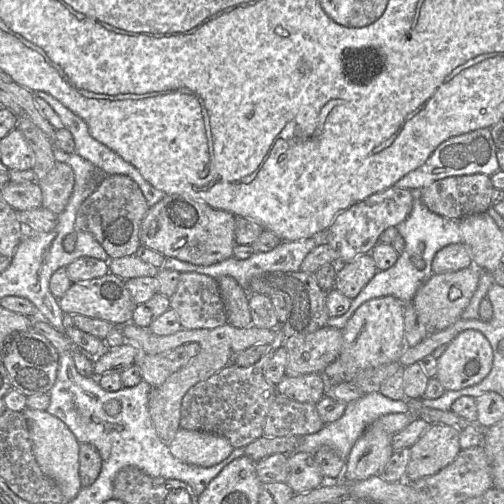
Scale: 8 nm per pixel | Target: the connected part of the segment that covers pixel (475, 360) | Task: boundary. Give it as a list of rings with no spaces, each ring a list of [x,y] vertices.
[[[475,329],[459,333],[437,359],[435,377],[446,391],[481,382],[491,371],[493,351],[485,335]]]

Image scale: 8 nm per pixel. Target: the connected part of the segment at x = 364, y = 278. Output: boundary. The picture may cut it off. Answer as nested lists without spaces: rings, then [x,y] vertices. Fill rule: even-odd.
[[[370,253],[360,255],[346,263],[339,263],[334,288],[346,297],[354,299],[377,271]]]

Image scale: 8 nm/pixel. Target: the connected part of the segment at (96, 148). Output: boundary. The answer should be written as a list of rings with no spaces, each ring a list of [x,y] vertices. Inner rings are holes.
[[[31,92],[49,104],[60,118],[64,128],[73,136],[75,153],[89,160],[96,166],[98,172],[101,172],[104,176],[121,174],[131,178],[139,186],[149,207],[163,199],[166,195],[163,191],[154,188],[141,176],[132,164],[126,162],[112,149],[94,139],[89,134],[85,123],[68,108],[46,92]]]

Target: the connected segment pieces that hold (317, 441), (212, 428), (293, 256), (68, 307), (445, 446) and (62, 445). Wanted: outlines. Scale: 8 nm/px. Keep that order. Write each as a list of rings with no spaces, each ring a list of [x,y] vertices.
[[[380,392],[364,394],[360,398],[347,403],[343,415],[332,423],[325,424],[324,427],[314,433],[299,437],[297,451],[316,453],[322,446],[331,448],[342,459],[347,460],[350,451],[363,434],[363,432],[378,418],[391,413],[408,413],[409,404],[407,400],[393,400],[384,396]]]
[[[272,347],[258,362],[248,367],[230,363],[210,378],[198,382],[183,397],[180,426],[183,429],[207,432],[227,438],[234,448],[246,447],[263,436],[266,417],[277,391],[264,375],[275,354]]]
[[[326,233],[296,241],[284,241],[269,252],[255,252],[251,257],[247,259],[237,259],[232,256],[224,261],[209,266],[195,265],[189,262],[179,260],[177,258],[166,257],[161,268],[175,270],[180,273],[197,272],[200,274],[210,276],[215,280],[219,279],[222,276],[231,276],[250,295],[250,281],[252,278],[266,272],[300,271],[300,266],[306,255],[321,243],[327,243]]]
[[[110,272],[99,278],[73,283],[64,296],[58,299],[58,303],[64,314],[80,314],[105,320],[116,326],[132,322],[133,312],[137,306],[127,290],[125,280]]]
[[[433,424],[410,447],[405,479],[414,482],[449,465],[461,451],[460,431],[445,424]]]
[[[26,407],[22,412],[27,420],[32,450],[42,472],[59,487],[67,502],[73,500],[81,489],[79,475],[79,442],[67,425],[47,410]]]

